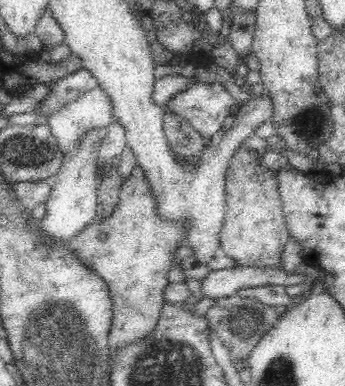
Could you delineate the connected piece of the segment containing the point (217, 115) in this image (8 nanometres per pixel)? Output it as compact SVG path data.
M188 77L188 87L172 95L166 101L165 110L184 118L202 138L216 140L223 129L224 119L232 113L232 107L235 105L234 98L221 84L196 83L194 79Z

